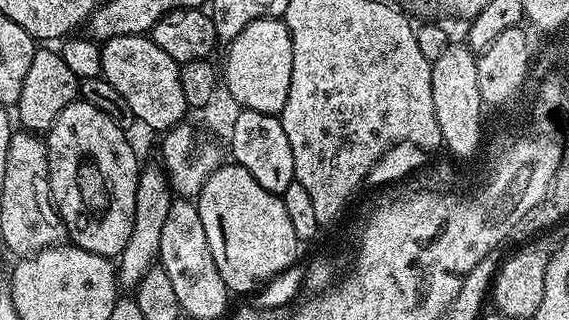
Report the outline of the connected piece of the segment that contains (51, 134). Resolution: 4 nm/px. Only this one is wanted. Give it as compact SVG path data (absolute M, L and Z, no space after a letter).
M83 100L71 102L58 120L46 132L48 144L48 187L52 193L54 209L64 222L67 237L86 252L115 259L126 248L130 232L134 228L134 196L138 192L138 176L141 163L136 163L136 150L128 143L125 131L106 112L98 112L94 104Z

